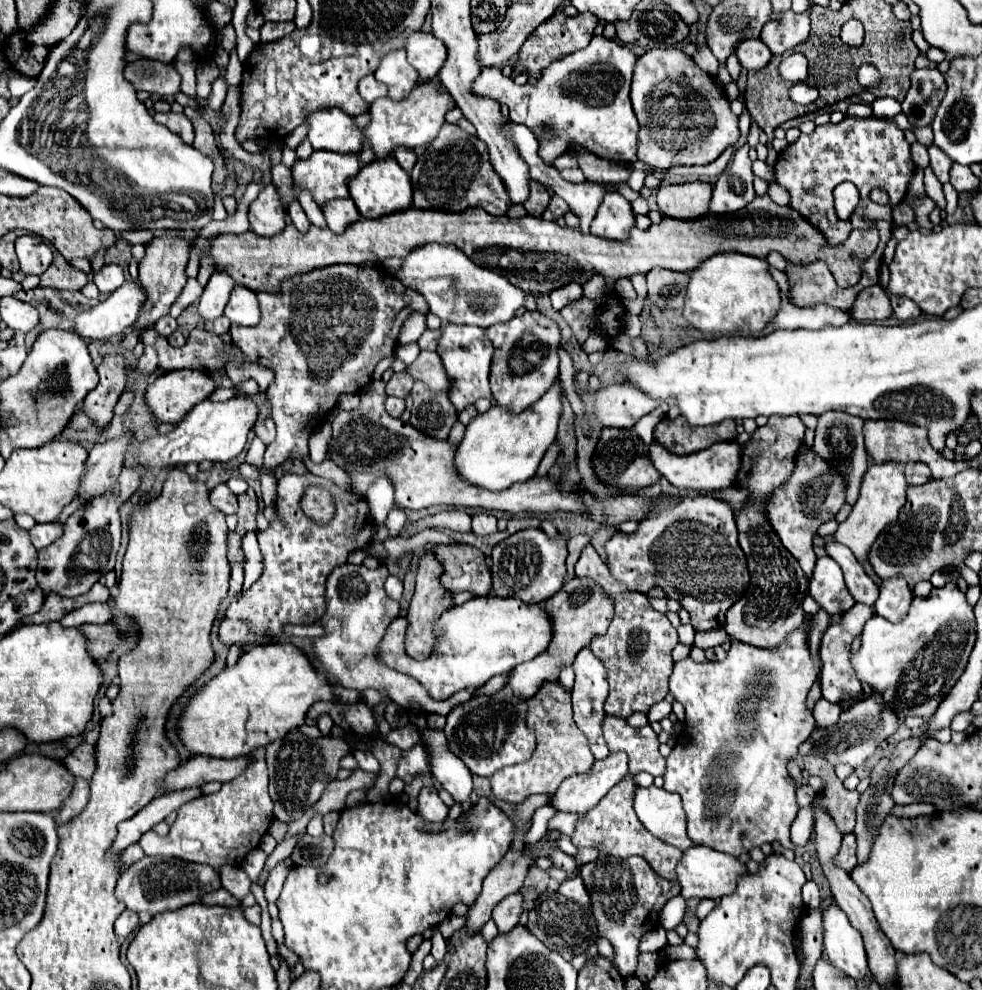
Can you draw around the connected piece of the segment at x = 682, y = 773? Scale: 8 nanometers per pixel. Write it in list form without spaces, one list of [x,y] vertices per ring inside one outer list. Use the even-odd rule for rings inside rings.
[[[806,624],[800,626],[800,630],[794,630],[794,634],[790,634],[790,638],[786,640],[786,646],[778,646],[778,650],[758,650],[754,646],[746,646],[744,642],[732,642],[732,648],[728,652],[728,656],[722,662],[704,662],[698,664],[692,658],[684,658],[680,662],[674,664],[674,672],[670,676],[670,694],[674,696],[676,702],[680,702],[686,710],[686,732],[680,738],[680,742],[672,748],[666,766],[666,774],[664,774],[664,788],[668,792],[676,792],[682,796],[682,804],[684,804],[684,812],[688,818],[688,834],[690,838],[694,838],[694,842],[710,846],[712,850],[726,852],[732,856],[740,856],[742,852],[748,852],[754,846],[762,846],[766,842],[774,842],[778,840],[782,846],[786,848],[794,848],[790,842],[790,826],[798,814],[798,804],[796,804],[796,788],[792,782],[786,780],[788,770],[786,770],[786,762],[798,752],[798,746],[810,736],[810,732],[816,726],[816,720],[812,716],[812,712],[806,710],[806,696],[812,688],[812,684],[816,682],[816,676],[820,672],[820,660],[814,660],[808,652],[806,646]],[[720,770],[726,770],[724,776],[718,776]]]

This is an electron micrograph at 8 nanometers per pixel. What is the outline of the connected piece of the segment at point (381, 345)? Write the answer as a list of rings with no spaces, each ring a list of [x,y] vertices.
[[[338,264],[316,272],[308,272],[301,276],[301,280],[292,278],[290,282],[281,284],[280,295],[259,292],[257,298],[262,312],[260,324],[254,328],[232,326],[230,334],[232,344],[246,354],[248,362],[272,368],[276,374],[276,380],[270,384],[270,394],[266,392],[266,398],[272,406],[272,420],[276,422],[276,438],[266,448],[262,470],[248,462],[240,464],[240,474],[246,480],[256,480],[264,472],[272,474],[282,462],[290,460],[290,456],[294,456],[300,462],[308,460],[310,434],[314,428],[320,426],[326,412],[332,410],[338,394],[362,392],[362,388],[370,384],[376,364],[394,352],[400,326],[408,318],[408,314],[428,312],[426,302],[422,302],[422,296],[414,294],[414,290],[406,290],[392,274],[376,266],[362,270],[362,266],[352,264]]]

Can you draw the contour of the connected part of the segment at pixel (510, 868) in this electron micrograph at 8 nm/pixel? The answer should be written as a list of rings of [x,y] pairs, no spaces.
[[[508,852],[496,868],[490,870],[490,874],[484,878],[482,884],[482,892],[476,898],[476,902],[468,908],[466,914],[466,932],[474,934],[478,932],[488,920],[492,910],[496,908],[496,904],[500,900],[504,900],[506,896],[518,892],[518,888],[524,882],[526,870],[528,866],[534,864],[532,854],[524,854],[524,852]]]

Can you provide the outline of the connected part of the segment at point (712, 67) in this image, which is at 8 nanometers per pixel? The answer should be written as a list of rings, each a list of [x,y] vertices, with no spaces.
[[[707,44],[697,45],[698,49],[692,57],[694,62],[706,73],[715,76],[717,75],[719,62],[711,52]]]

